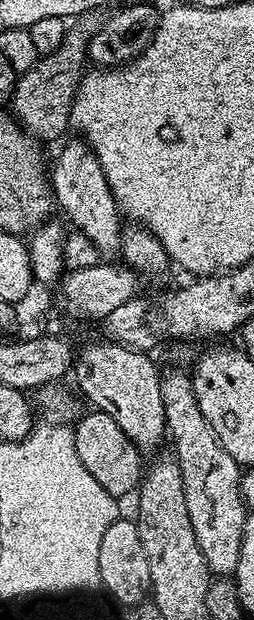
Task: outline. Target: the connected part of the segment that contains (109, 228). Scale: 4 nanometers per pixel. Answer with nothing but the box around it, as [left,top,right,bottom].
[50,139,122,257]

